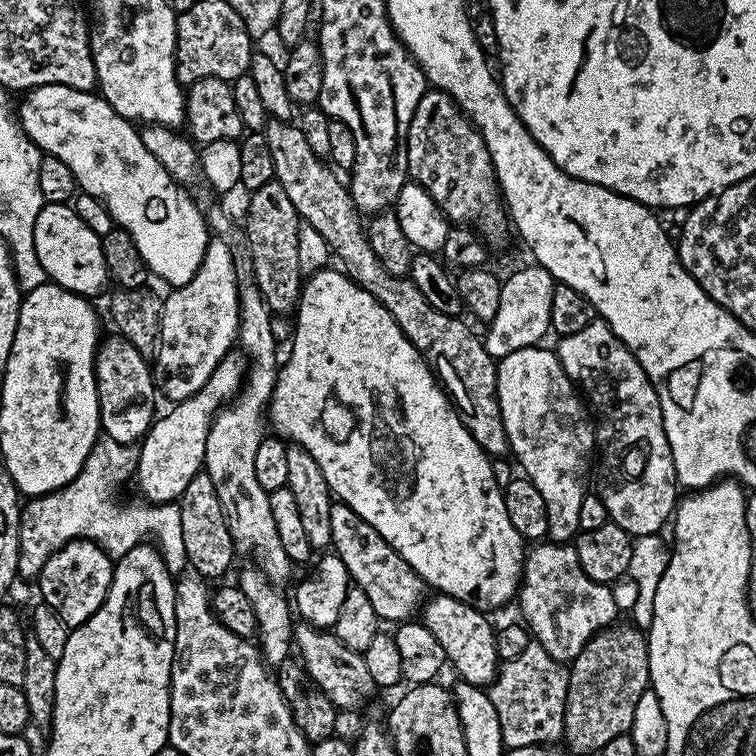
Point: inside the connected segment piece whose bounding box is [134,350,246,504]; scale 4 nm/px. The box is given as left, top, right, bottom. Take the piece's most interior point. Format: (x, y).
(172, 452)

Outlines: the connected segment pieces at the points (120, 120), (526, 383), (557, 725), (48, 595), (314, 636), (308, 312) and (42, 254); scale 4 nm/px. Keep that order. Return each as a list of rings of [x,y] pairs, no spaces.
[[[47,84],[41,88],[31,89],[23,99],[24,98],[25,100],[20,104],[20,116],[18,112],[18,123],[20,127],[23,128],[24,133],[35,142],[41,153],[53,156],[54,158],[62,158],[62,162],[66,162],[66,166],[70,166],[70,170],[74,174],[79,191],[89,192],[91,196],[98,198],[108,207],[113,221],[132,236],[134,245],[137,246],[138,254],[140,254],[141,258],[144,260],[144,264],[148,268],[149,273],[151,273],[153,277],[161,276],[161,278],[168,283],[168,286],[172,288],[180,288],[186,282],[190,282],[190,278],[194,278],[198,266],[202,266],[202,258],[208,249],[210,225],[206,219],[205,213],[202,211],[202,208],[200,212],[198,205],[180,204],[180,192],[182,192],[181,185],[177,184],[176,181],[172,179],[172,175],[164,169],[162,162],[158,162],[158,158],[154,158],[154,154],[150,154],[150,150],[146,150],[146,146],[142,146],[142,138],[140,137],[137,125],[133,123],[133,121],[125,118],[125,116],[118,115],[114,109],[104,101],[103,96],[97,94],[95,91],[83,92],[82,90],[74,90],[70,86]]]
[[[535,346],[514,350],[498,360],[496,377],[498,378],[498,402],[500,413],[506,426],[508,447],[511,455],[520,459],[523,475],[542,490],[546,498],[546,510],[550,518],[548,536],[556,542],[568,542],[580,532],[578,513],[582,507],[582,498],[586,491],[584,475],[588,472],[588,459],[593,459],[596,448],[594,420],[585,401],[578,395],[572,379],[560,365],[560,358],[551,347]]]
[[[530,640],[517,658],[499,667],[487,693],[498,713],[500,740],[505,749],[557,743],[563,737],[569,674],[567,665],[550,657],[535,640]]]
[[[72,540],[69,544],[60,544],[57,549],[57,552],[55,549],[49,555],[48,561],[40,567],[38,573],[38,581],[40,580],[39,599],[55,610],[62,618],[62,622],[66,622],[69,626],[85,624],[102,606],[102,602],[110,590],[114,567],[113,557],[98,547],[93,540]]]
[[[297,623],[294,628],[294,648],[297,653],[300,651],[298,659],[310,678],[338,710],[360,708],[371,698],[372,692],[377,691],[376,683],[370,678],[370,670],[366,670],[364,654],[350,650],[350,646],[342,646],[335,631],[315,628],[313,624]]]
[[[332,266],[321,268],[320,271],[311,273],[303,281],[298,307],[294,312],[296,324],[294,320],[294,331],[290,336],[292,353],[289,354],[288,361],[285,364],[283,361],[282,367],[277,371],[272,402],[267,410],[271,431],[285,441],[305,448],[314,458],[314,462],[322,466],[322,474],[332,490],[333,497],[341,504],[348,504],[350,510],[354,510],[354,514],[370,522],[370,526],[374,526],[374,530],[382,534],[382,538],[389,546],[423,578],[429,589],[434,588],[432,590],[437,593],[453,596],[481,610],[500,608],[511,596],[513,599],[520,591],[524,575],[526,542],[522,534],[514,530],[510,518],[506,515],[504,494],[495,482],[492,460],[487,452],[481,450],[478,442],[474,442],[474,438],[460,420],[460,413],[446,395],[444,388],[438,383],[433,370],[420,355],[419,350],[407,340],[406,334],[399,329],[391,314],[351,277],[340,270],[335,272],[334,268]]]
[[[45,203],[40,207],[38,222],[34,222],[34,250],[38,250],[38,262],[42,262],[42,270],[46,270],[49,281],[79,296],[96,298],[104,284],[109,283],[101,236],[78,218],[71,203]]]

